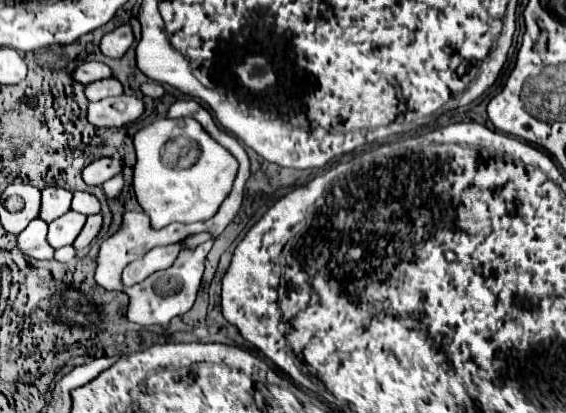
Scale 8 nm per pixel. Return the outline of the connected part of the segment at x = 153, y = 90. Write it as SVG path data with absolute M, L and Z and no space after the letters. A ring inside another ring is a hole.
M149 81L149 83L145 83L145 85L141 85L141 93L145 95L145 97L151 97L151 99L157 99L157 97L163 97L163 87L159 85L159 83L153 83L153 81Z

